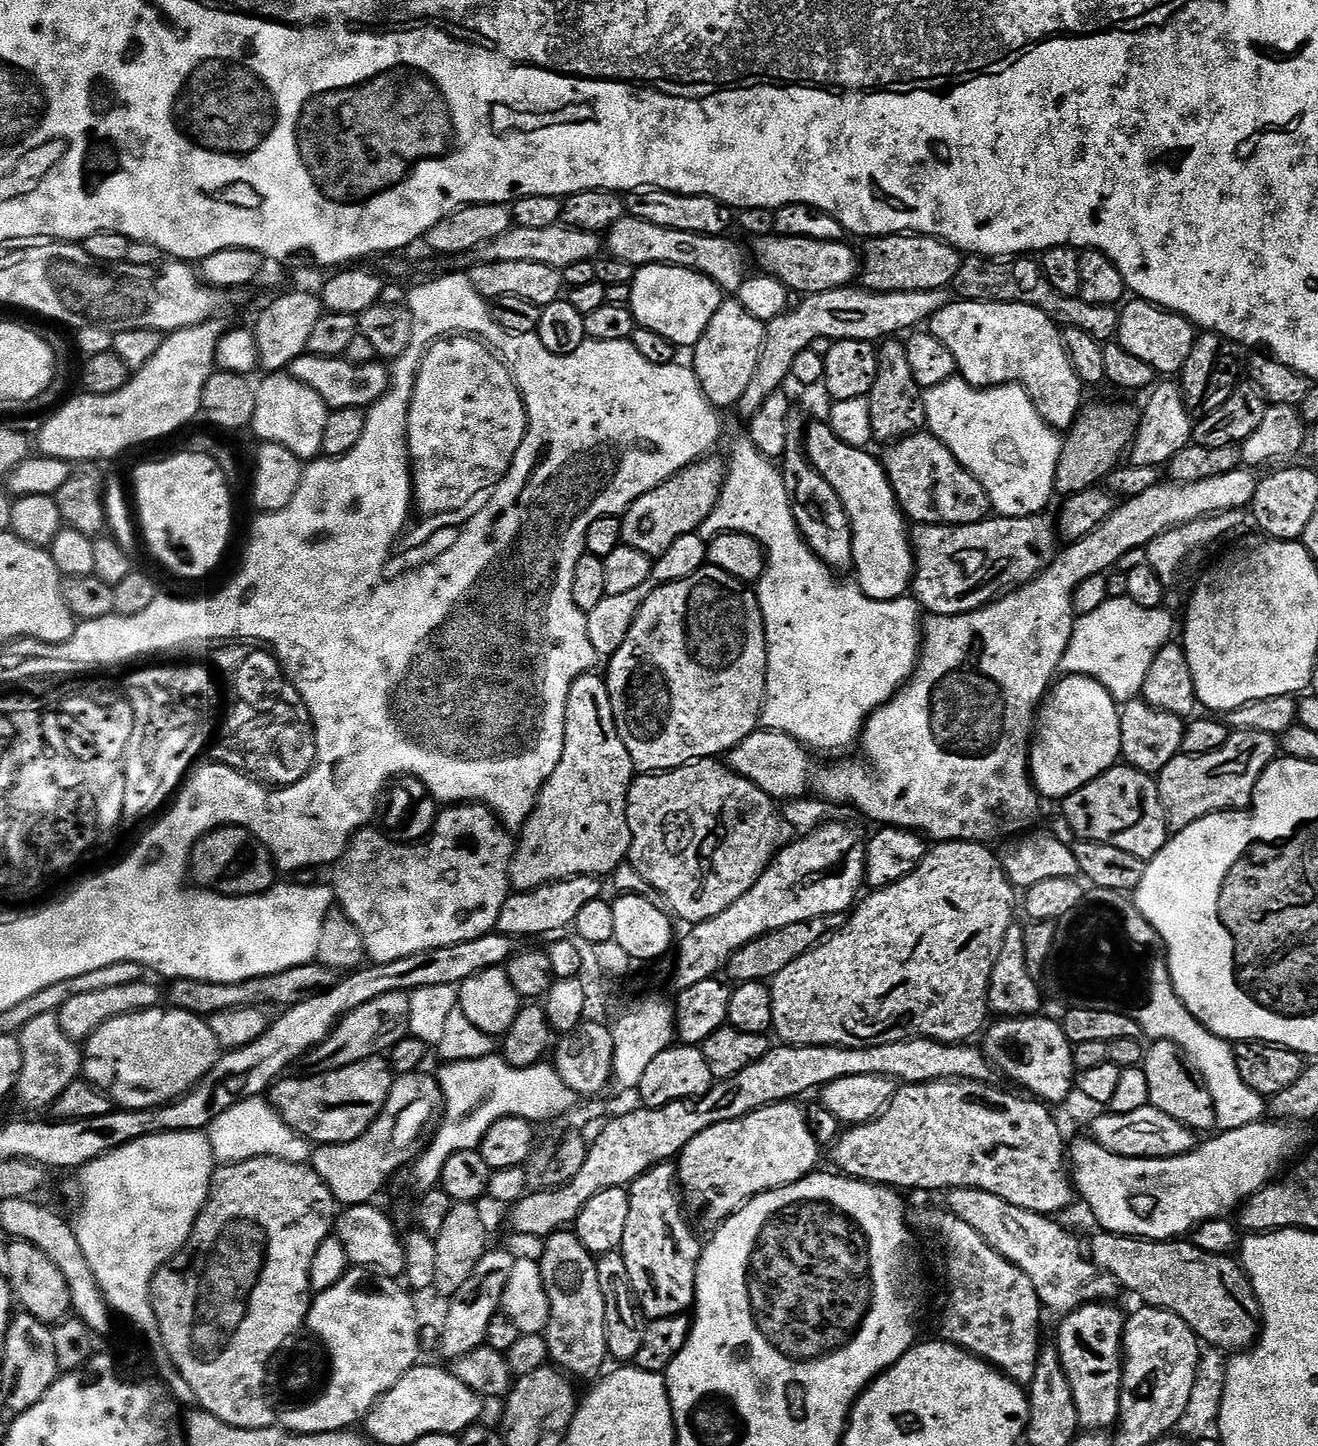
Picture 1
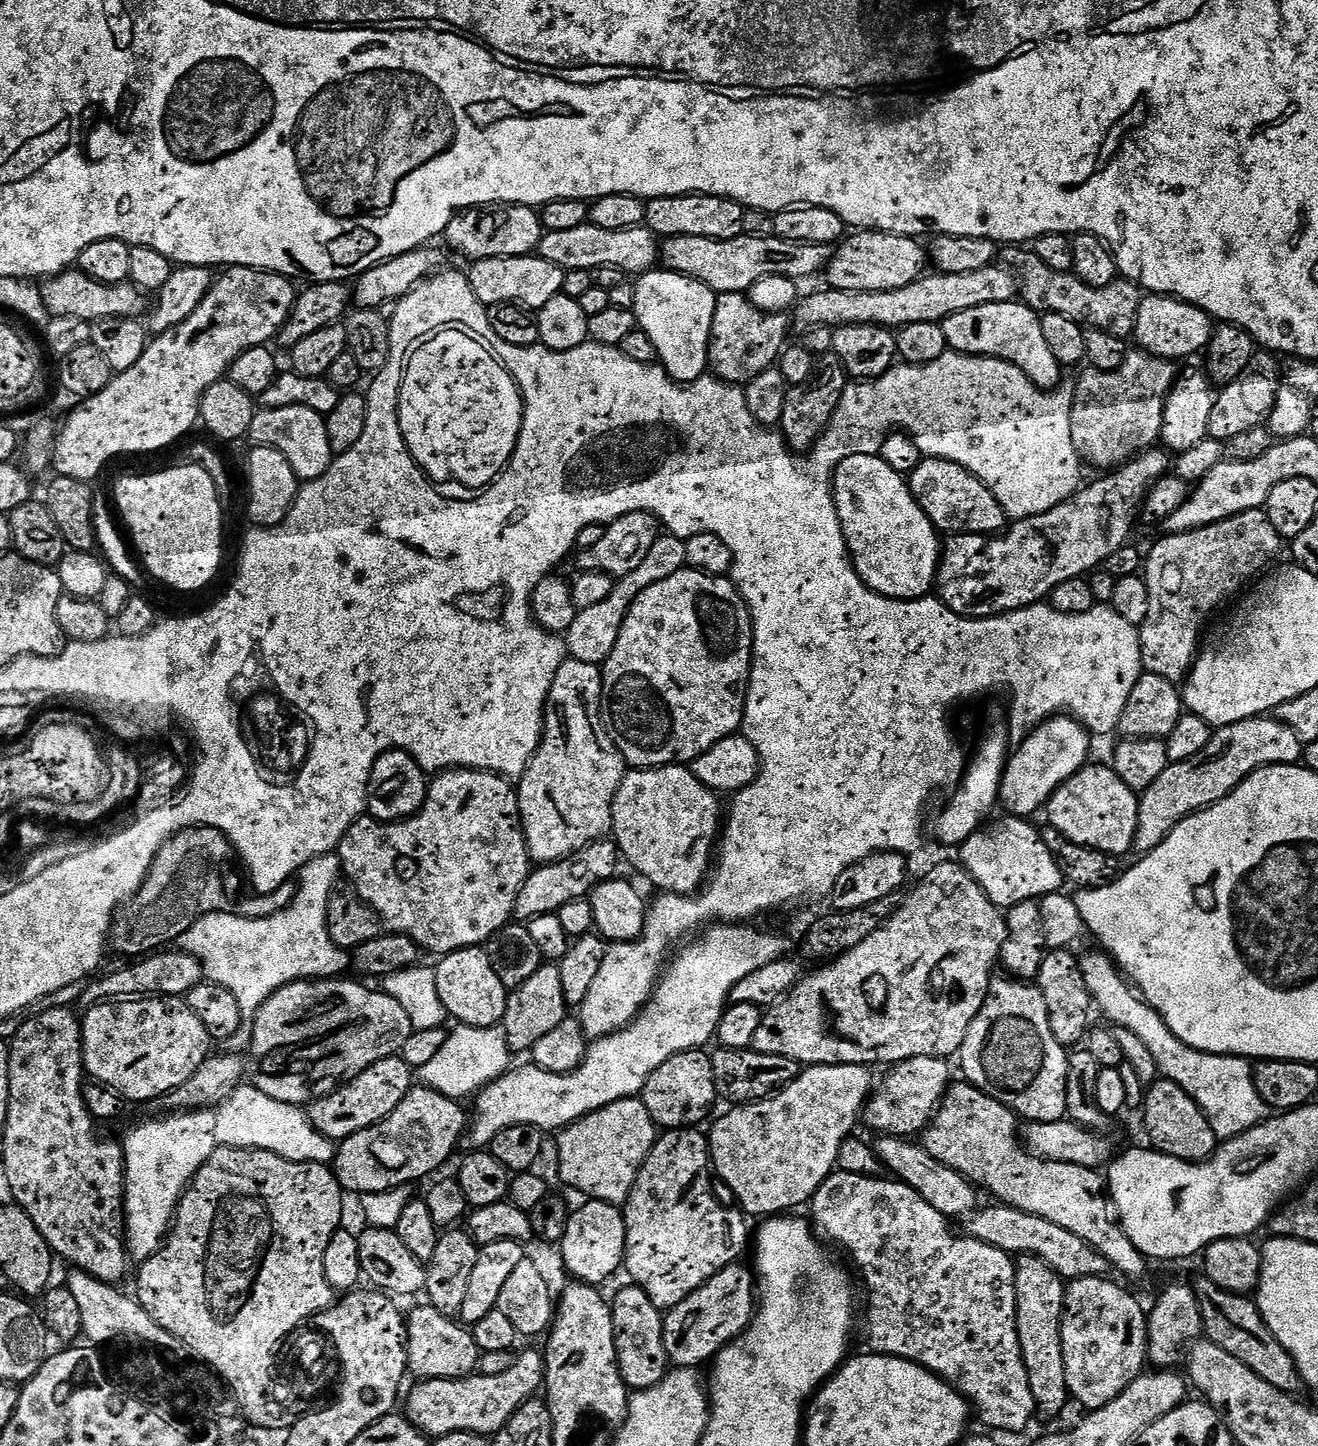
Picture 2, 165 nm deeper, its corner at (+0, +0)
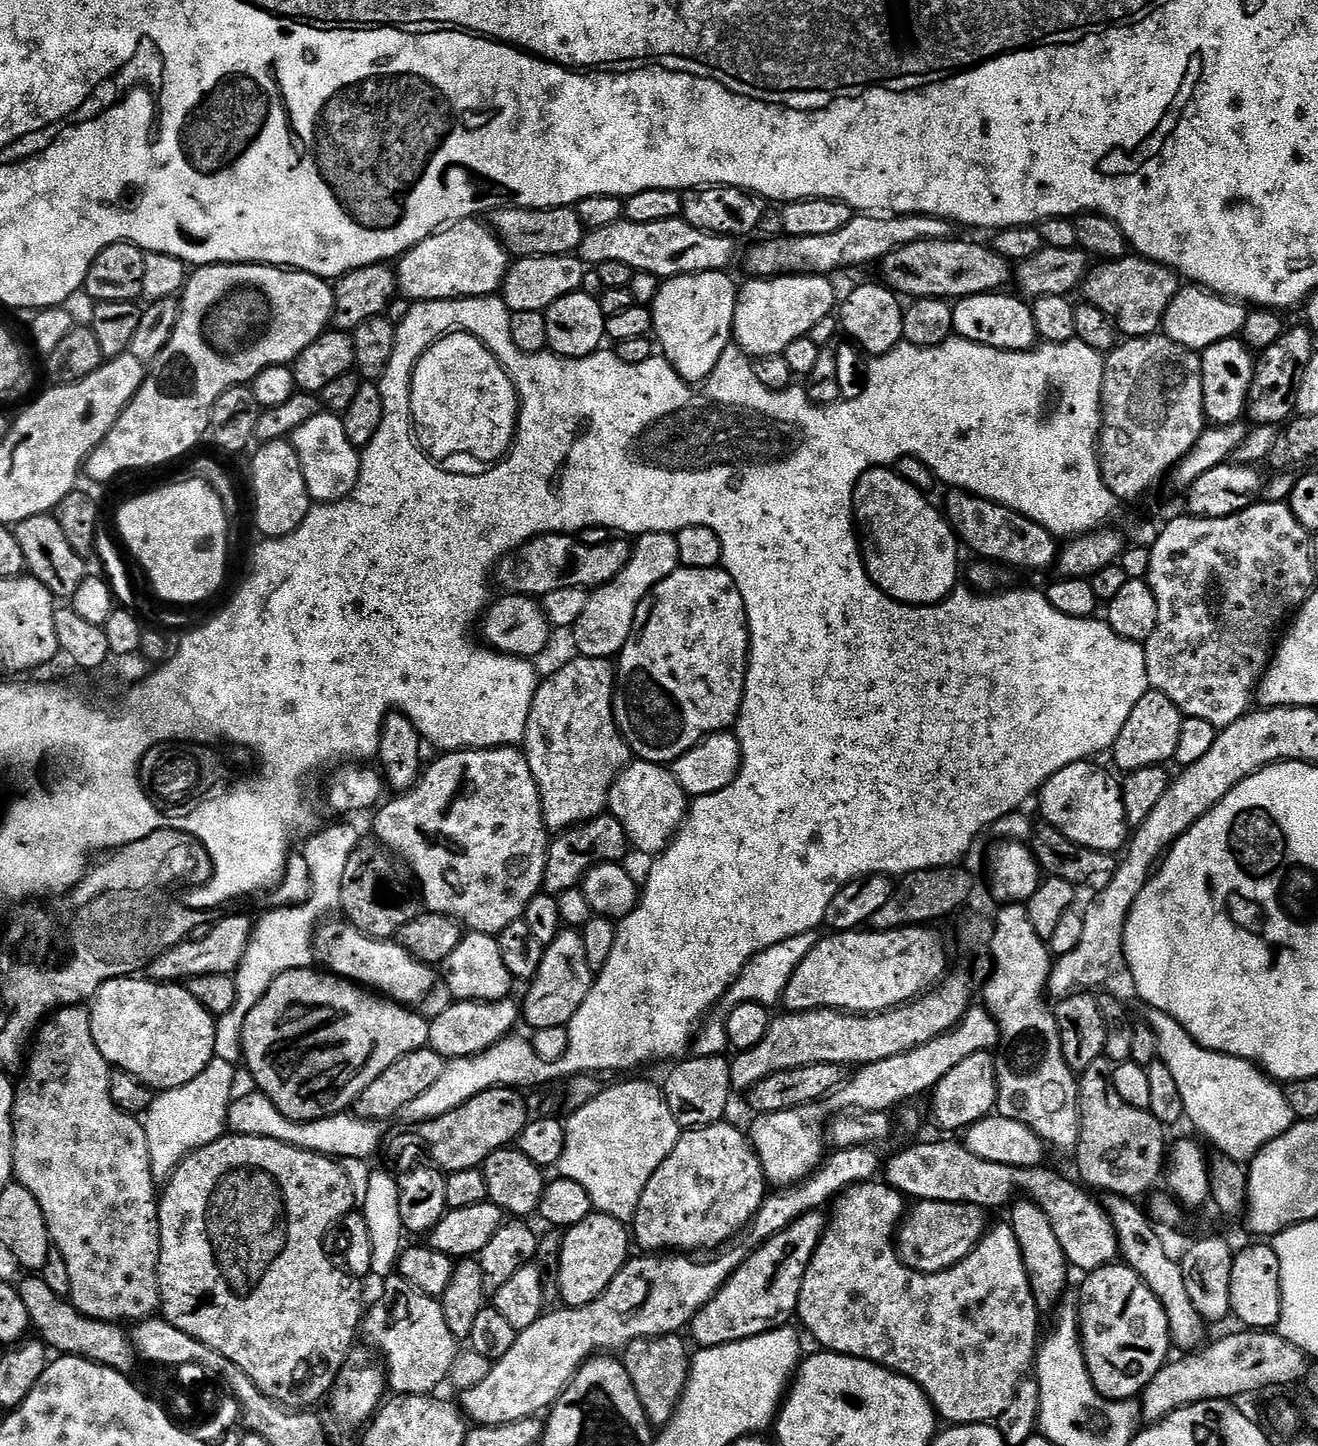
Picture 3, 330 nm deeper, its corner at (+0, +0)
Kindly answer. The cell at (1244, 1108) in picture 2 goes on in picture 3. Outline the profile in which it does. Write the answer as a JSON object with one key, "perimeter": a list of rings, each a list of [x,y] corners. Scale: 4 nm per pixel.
{"perimeter":[[[1152,1010],[1147,1014],[1159,1055],[1177,1083],[1187,1122],[1217,1148],[1217,1153],[1234,1161],[1248,1162],[1271,1140],[1292,1128],[1294,1117],[1285,1089],[1251,1060],[1203,1048],[1165,1012]]]}

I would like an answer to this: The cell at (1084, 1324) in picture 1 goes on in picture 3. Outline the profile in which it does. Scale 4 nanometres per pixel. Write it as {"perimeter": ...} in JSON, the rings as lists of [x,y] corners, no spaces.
{"perimeter":[[[1113,1262],[1087,1273],[1083,1277],[1078,1303],[1078,1327],[1080,1329],[1080,1347],[1084,1349],[1084,1361],[1088,1374],[1098,1394],[1108,1400],[1132,1400],[1139,1397],[1144,1387],[1169,1363],[1170,1341],[1168,1338],[1168,1319],[1164,1307],[1158,1298],[1146,1286],[1146,1282],[1133,1268],[1123,1262]]]}

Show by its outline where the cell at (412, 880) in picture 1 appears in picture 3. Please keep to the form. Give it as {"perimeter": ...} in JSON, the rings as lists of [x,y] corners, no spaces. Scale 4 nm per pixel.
{"perimeter":[[[519,747],[507,748],[469,748],[458,752],[449,752],[439,757],[432,765],[423,769],[422,775],[416,781],[416,785],[409,792],[397,795],[396,800],[381,803],[375,813],[376,821],[372,828],[376,831],[375,839],[383,844],[389,852],[395,854],[405,865],[412,867],[411,875],[418,885],[422,904],[429,912],[437,912],[443,916],[454,918],[465,929],[474,932],[485,932],[487,936],[496,936],[506,926],[510,926],[515,920],[521,919],[524,908],[544,887],[544,871],[546,870],[546,858],[550,843],[549,829],[544,827],[544,811],[540,805],[540,791],[536,785],[534,774],[528,765],[528,757]]]}

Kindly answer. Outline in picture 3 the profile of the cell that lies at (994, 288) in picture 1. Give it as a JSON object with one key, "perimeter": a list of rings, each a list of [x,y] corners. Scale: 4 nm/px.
{"perimeter":[[[1129,254],[1121,260],[1105,260],[1089,267],[1082,293],[1087,303],[1098,306],[1098,310],[1102,310],[1102,314],[1112,320],[1112,325],[1121,337],[1131,338],[1151,336],[1161,331],[1164,314],[1181,287],[1177,273],[1166,265]]]}

